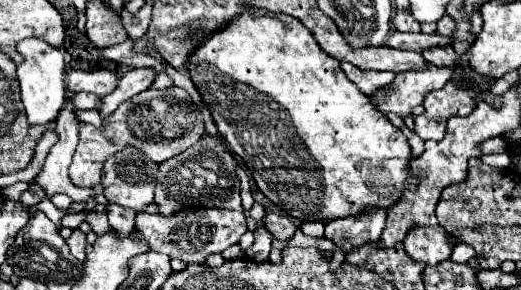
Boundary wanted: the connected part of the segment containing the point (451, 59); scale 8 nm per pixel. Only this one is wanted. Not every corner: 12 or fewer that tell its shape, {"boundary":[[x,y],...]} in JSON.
{"boundary":[[451,45],[425,49],[421,55],[435,65],[459,65]]}

